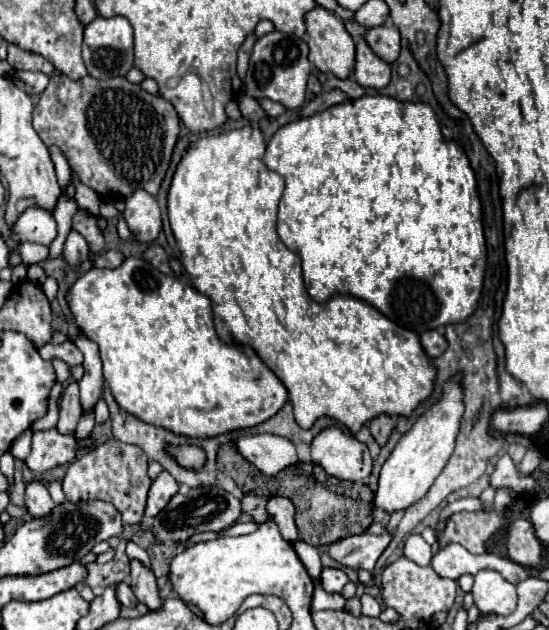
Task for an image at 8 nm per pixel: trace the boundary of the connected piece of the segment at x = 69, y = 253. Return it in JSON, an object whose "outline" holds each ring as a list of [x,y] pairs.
{"outline":[[[70,232],[68,234],[68,240],[64,244],[64,260],[70,264],[70,266],[76,266],[84,260],[88,260],[88,242],[84,240],[84,236],[80,236],[78,232]]]}

